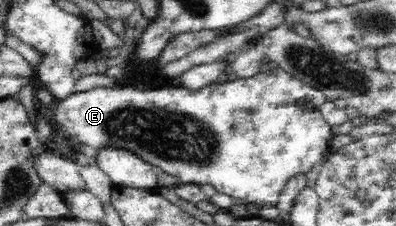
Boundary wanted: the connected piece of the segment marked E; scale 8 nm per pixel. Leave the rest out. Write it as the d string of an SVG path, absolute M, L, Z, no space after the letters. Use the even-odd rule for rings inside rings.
M272 66L266 73L257 73L252 78L247 80L236 79L234 81L225 81L224 83L212 83L200 90L193 91L184 88L175 83L168 83L166 86L143 90L131 85L124 85L121 88L104 88L103 86L94 87L88 92L79 92L71 94L68 98L55 100L52 107L48 109L45 106L40 106L45 118L56 126L65 136L69 136L79 142L91 146L93 148L103 148L103 146L112 146L113 148L126 148L127 150L137 154L139 158L147 163L159 168L159 172L171 174L177 178L176 185L187 183L205 185L211 184L216 192L228 194L234 199L247 199L247 202L256 204L257 207L271 207L277 204L277 196L283 186L285 186L289 178L293 176L307 173L318 164L325 155L329 152L330 141L334 136L331 130L331 125L323 118L318 108L326 102L326 97L323 92L317 88L311 87L303 83L301 80L295 79L288 72L281 70L277 66ZM301 102L309 102L311 108L301 108Z

